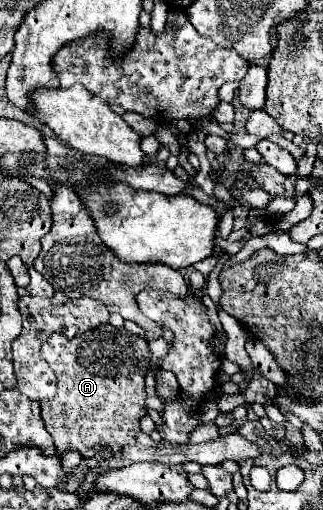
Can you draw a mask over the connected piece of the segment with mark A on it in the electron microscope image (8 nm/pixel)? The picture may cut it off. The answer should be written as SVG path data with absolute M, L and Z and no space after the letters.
M107 323L73 339L51 335L45 339L41 355L59 381L53 401L41 403L45 427L59 453L79 451L83 457L95 457L103 445L133 445L137 441L139 421L147 413L145 375L151 359L147 339Z

